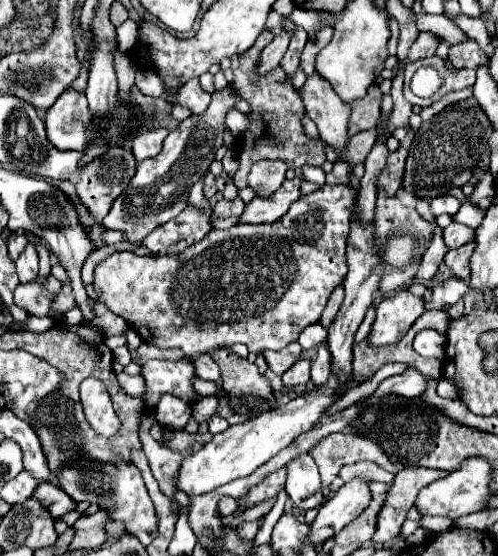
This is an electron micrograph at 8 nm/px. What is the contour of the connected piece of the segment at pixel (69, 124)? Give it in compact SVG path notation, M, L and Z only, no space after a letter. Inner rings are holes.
M74 89L64 91L56 103L44 115L46 137L60 151L82 151L90 133L94 133L94 121L86 109L86 95Z

